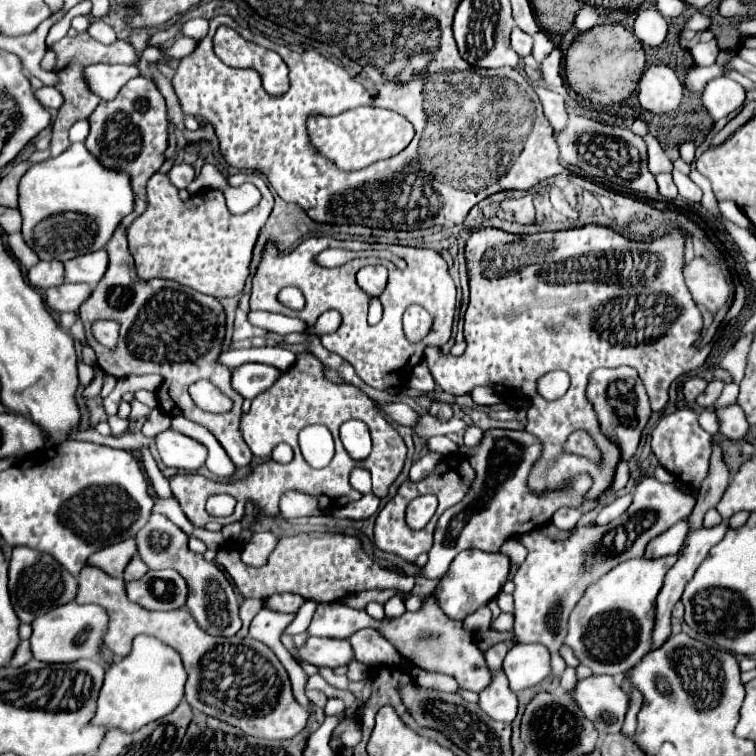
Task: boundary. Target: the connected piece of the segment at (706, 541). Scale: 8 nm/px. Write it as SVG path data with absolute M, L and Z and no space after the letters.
M723 519L719 525L715 525L715 527L701 527L701 529L697 529L697 531L691 531L689 535L687 535L687 539L685 539L685 551L679 555L679 561L673 565L673 569L667 573L667 577L665 577L665 585L663 585L663 589L661 589L661 593L659 593L659 597L657 597L657 619L655 619L655 629L653 629L653 647L661 647L667 639L669 639L669 635L671 635L671 609L673 609L673 605L681 599L681 595L683 595L683 589L685 589L685 583L693 577L693 573L697 571L697 567L701 565L701 561L707 557L707 553L709 553L709 549L713 547L713 545L717 545L723 537L725 537L725 533L729 531L729 525L727 525L727 521Z

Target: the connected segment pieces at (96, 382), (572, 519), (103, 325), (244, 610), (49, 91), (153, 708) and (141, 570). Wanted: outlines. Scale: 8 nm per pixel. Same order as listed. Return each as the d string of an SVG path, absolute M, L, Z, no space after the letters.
M95 365L95 377L93 377L93 381L83 389L83 397L85 397L85 399L93 399L93 397L97 397L97 395L101 393L103 375L105 375L105 373Z
M596 500L586 503L579 509L569 509L569 507L563 507L563 509L559 509L559 511L555 511L555 513L553 513L551 523L553 523L553 525L557 525L559 529L573 529L573 527L575 527L575 523L579 521L579 517L595 508L598 504L599 501Z
M97 321L93 323L93 333L97 337L97 341L105 347L115 347L117 343L117 335L119 335L119 327L113 321Z
M245 599L241 603L241 621L243 621L243 627L239 631L239 637L245 637L249 633L249 623L257 615L257 611L261 607L263 607L263 601L257 601L257 599Z
M43 87L43 89L37 89L35 91L37 99L47 107L47 109L59 109L63 99L61 99L61 93L55 91L55 87Z
M137 635L133 639L133 651L127 657L117 659L107 669L105 683L97 699L97 713L91 723L133 733L147 723L169 715L183 699L185 681L187 673L183 669L179 653L173 647L161 643L157 637Z
M133 557L133 561L125 569L125 581L137 581L141 579L141 575L145 575L145 571L149 571L149 567L139 557Z

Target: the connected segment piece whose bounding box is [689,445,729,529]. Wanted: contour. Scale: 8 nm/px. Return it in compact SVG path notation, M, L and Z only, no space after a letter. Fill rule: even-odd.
M713 445L713 455L711 455L711 469L709 469L709 477L703 481L703 485L699 487L699 497L697 497L697 505L689 517L691 529L697 529L703 525L703 515L715 507L721 501L721 495L727 489L727 481L729 481L729 471L721 459L721 447Z

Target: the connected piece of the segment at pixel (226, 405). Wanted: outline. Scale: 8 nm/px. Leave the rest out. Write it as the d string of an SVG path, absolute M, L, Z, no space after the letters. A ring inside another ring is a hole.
M199 380L190 387L190 395L196 405L201 409L231 409L233 401L223 395L213 383L208 380Z

